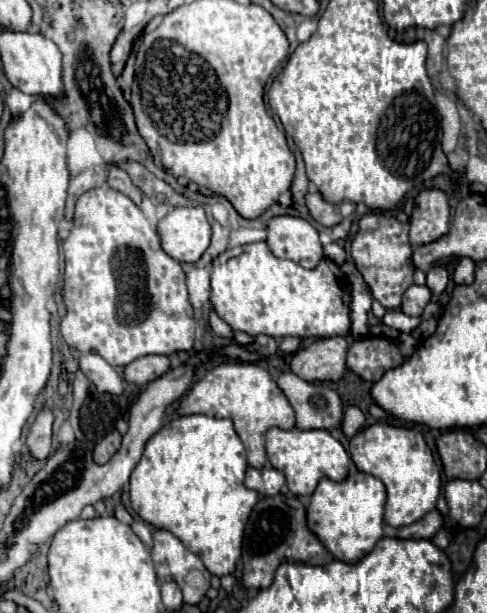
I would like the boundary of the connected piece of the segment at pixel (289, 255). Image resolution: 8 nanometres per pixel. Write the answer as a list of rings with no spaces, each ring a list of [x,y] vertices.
[[[273,217],[267,225],[267,245],[275,257],[295,261],[305,269],[315,269],[325,257],[317,229],[301,217]]]

